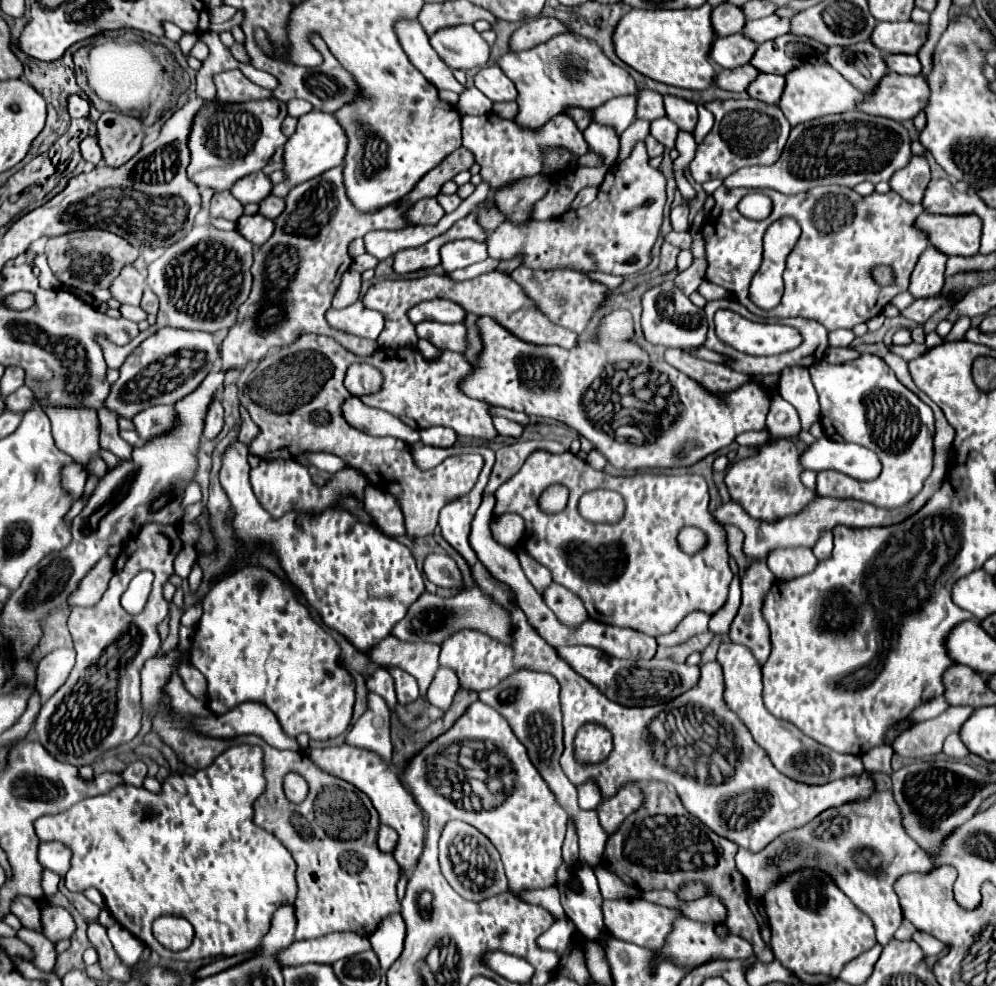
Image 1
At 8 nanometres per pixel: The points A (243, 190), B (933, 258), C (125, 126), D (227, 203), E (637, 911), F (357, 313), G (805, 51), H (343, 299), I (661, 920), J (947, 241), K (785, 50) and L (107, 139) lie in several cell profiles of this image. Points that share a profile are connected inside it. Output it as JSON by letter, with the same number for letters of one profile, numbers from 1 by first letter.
{"A":1,"B":2,"C":3,"D":4,"E":5,"F":6,"G":7,"H":8,"I":5,"J":9,"K":7,"L":3}

